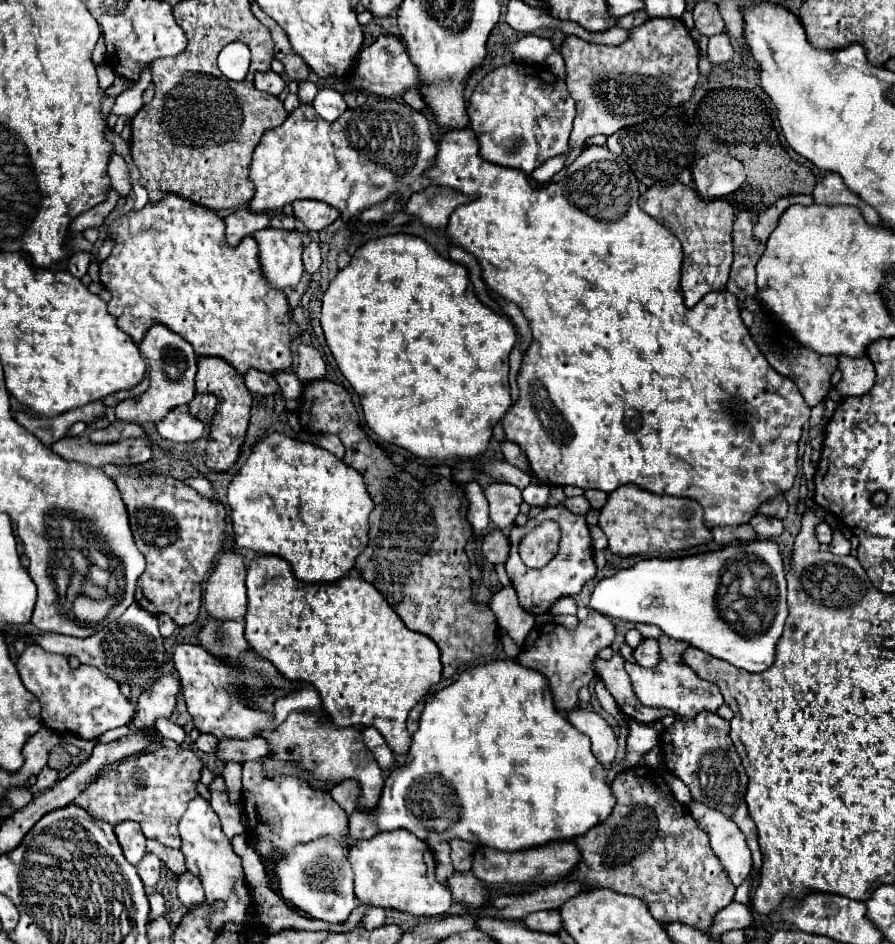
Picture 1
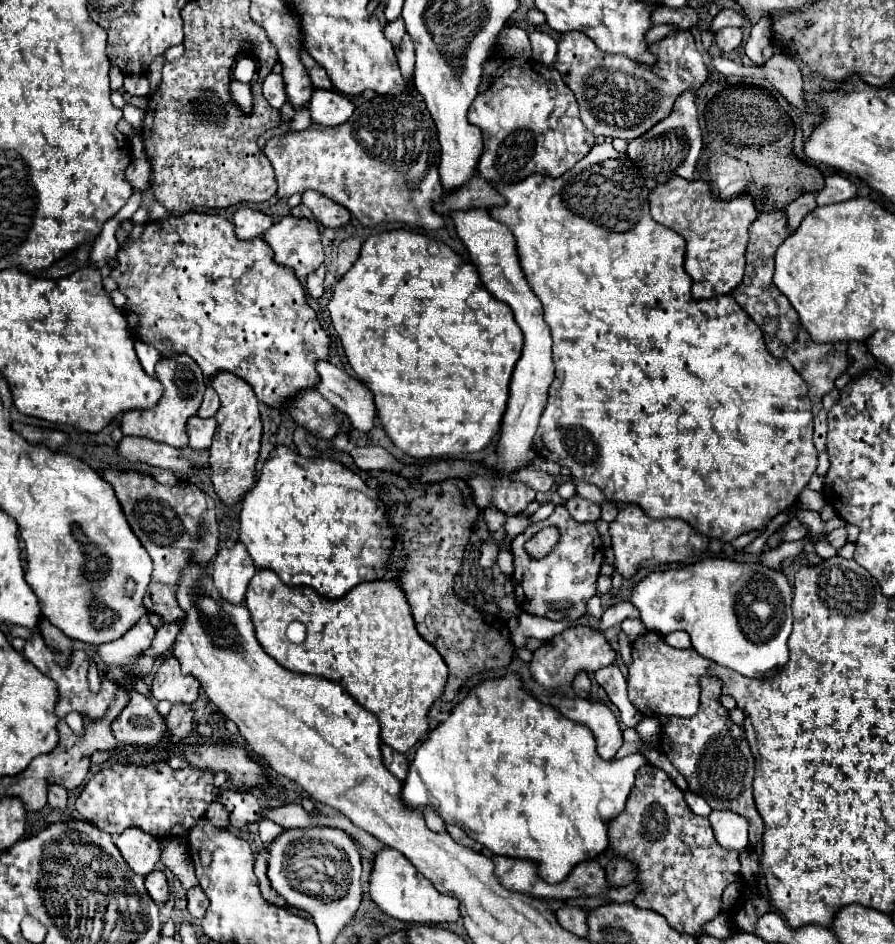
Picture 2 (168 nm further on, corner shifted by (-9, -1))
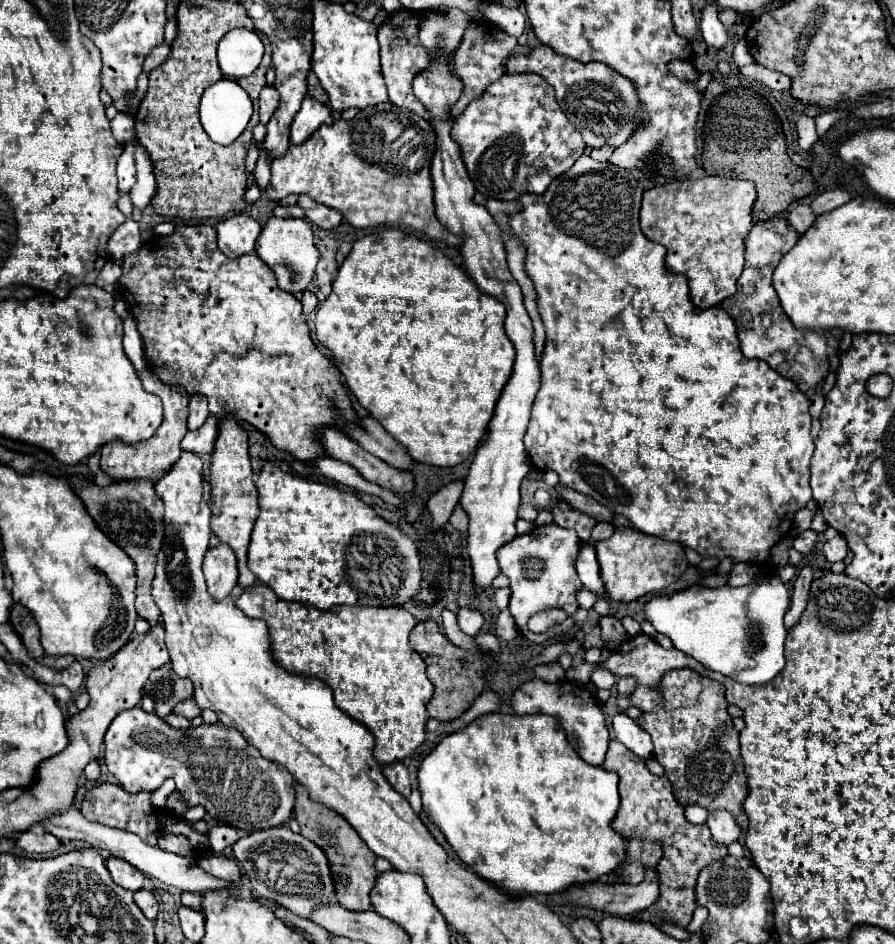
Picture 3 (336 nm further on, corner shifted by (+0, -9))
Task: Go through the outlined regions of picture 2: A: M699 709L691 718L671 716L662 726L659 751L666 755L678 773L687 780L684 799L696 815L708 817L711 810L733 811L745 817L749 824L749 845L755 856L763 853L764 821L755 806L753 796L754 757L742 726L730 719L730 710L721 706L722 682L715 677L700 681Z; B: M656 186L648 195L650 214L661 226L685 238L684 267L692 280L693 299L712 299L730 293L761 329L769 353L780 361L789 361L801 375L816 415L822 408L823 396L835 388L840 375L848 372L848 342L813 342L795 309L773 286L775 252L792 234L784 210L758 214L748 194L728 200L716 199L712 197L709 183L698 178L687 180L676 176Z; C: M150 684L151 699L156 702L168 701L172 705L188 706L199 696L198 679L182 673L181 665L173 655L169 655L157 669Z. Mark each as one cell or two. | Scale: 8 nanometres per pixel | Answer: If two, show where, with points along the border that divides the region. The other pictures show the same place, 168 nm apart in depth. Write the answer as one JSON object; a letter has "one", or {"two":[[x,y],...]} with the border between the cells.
{"A":{"two":[[687,790],[692,790],[698,794],[712,809]]},"B":{"two":[[758,214],[747,229],[743,276],[740,283],[731,293]]},"C":"one"}

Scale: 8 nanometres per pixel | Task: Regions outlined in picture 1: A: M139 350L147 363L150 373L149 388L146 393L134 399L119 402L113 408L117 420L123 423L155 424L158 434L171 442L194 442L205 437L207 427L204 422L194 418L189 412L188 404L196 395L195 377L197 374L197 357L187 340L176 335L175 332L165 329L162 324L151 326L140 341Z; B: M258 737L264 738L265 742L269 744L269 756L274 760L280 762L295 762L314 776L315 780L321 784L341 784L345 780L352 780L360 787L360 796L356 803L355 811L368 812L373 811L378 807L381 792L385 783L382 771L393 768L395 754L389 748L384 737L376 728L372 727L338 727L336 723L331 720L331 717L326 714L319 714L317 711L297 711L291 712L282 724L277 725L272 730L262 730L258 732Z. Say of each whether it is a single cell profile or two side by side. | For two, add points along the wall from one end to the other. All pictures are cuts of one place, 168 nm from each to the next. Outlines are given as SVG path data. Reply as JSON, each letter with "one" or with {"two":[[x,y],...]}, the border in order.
{"A":{"two":[[186,405],[182,404],[174,407],[157,425]]},"B":{"two":[[360,728],[363,743],[383,770]]}}

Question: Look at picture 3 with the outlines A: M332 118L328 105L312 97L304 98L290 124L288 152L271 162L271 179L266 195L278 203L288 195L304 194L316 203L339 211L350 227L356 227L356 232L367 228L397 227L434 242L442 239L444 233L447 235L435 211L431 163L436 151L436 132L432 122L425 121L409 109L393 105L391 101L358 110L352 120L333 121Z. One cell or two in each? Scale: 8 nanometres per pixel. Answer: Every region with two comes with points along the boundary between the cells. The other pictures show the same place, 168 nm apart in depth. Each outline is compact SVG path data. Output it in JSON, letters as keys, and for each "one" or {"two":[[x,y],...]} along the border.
{"A":{"two":[[333,122],[329,124],[323,123],[300,144],[292,144],[290,146]]}}

